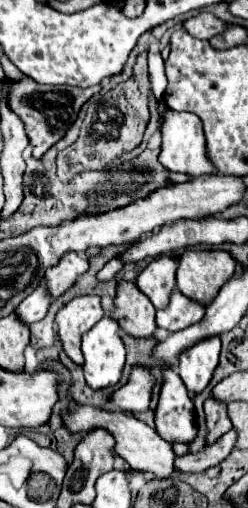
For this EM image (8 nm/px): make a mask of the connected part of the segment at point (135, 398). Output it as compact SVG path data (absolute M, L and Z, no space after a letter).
M134 367L130 373L130 379L124 387L120 387L112 399L110 405L116 409L122 409L126 413L130 411L146 411L150 405L152 395L152 375L144 367Z

